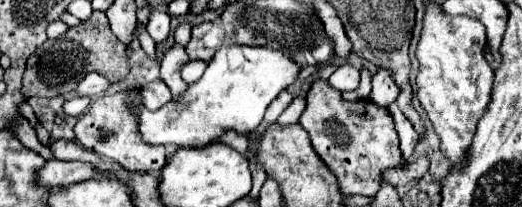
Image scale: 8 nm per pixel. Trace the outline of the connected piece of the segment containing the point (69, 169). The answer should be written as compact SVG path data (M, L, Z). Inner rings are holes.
M47 161L45 167L39 171L39 179L47 187L65 187L71 183L97 179L101 173L83 161Z

